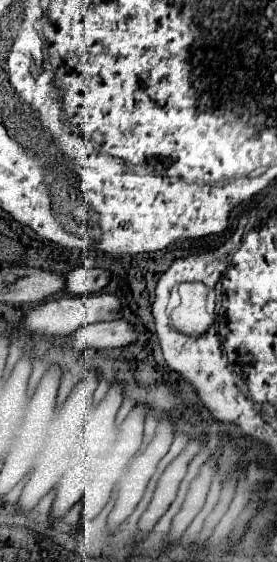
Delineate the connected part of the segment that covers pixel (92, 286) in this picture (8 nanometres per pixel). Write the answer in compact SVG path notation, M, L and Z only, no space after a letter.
M75 268L67 274L67 290L75 294L95 294L103 290L111 280L111 274L103 268Z

